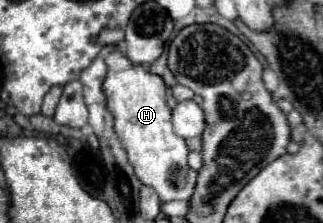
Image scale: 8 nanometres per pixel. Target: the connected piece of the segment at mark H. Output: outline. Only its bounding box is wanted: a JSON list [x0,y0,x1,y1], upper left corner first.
[103,44,202,202]

